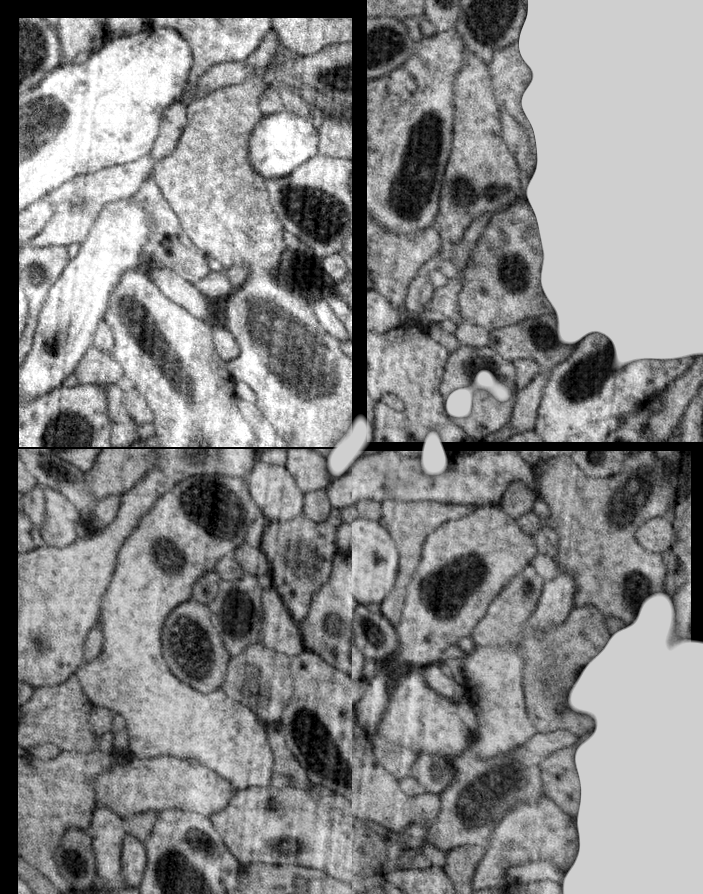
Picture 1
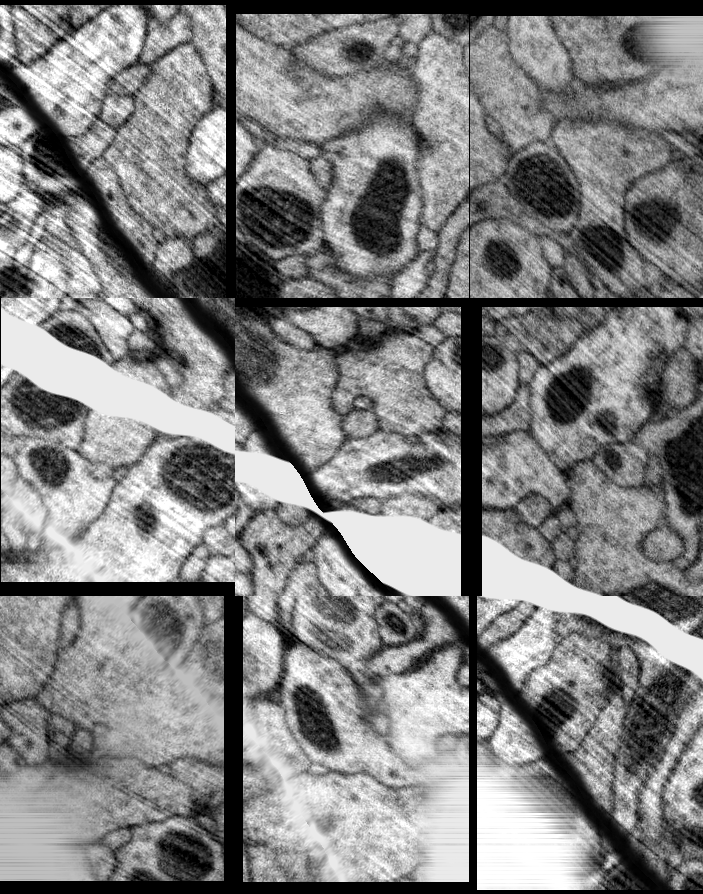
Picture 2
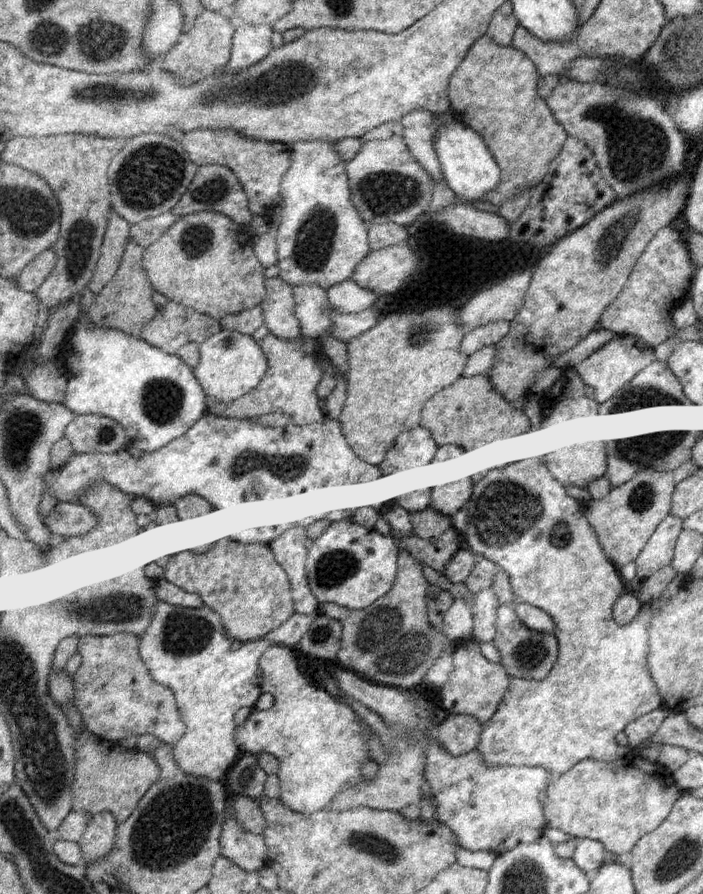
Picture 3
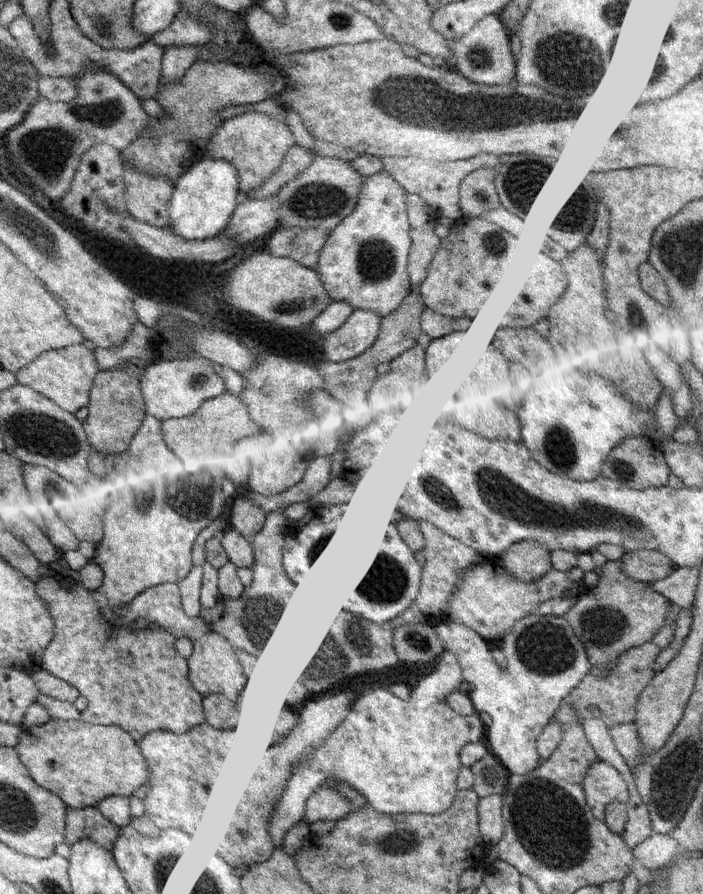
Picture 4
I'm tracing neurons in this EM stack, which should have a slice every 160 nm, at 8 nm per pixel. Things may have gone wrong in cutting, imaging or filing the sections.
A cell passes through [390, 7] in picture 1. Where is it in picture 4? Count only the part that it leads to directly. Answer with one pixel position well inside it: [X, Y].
[315, 21]

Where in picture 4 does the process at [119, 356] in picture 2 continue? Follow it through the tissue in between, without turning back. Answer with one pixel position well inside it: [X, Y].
[64, 377]

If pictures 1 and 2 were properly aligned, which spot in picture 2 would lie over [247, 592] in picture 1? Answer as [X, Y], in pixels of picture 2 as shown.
[231, 568]

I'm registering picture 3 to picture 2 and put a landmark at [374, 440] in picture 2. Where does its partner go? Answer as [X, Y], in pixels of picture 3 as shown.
[311, 433]

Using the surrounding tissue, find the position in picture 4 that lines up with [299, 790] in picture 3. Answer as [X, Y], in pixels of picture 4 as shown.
[436, 791]

